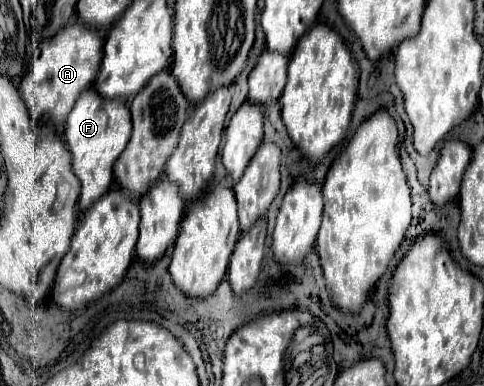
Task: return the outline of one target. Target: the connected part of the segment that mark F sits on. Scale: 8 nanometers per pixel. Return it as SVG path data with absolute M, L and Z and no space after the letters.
M92 88L86 90L78 100L74 110L66 122L66 142L72 152L72 170L80 180L80 210L90 208L102 192L108 192L112 184L112 166L126 148L132 134L132 118L126 104L118 104L116 100L104 102Z

